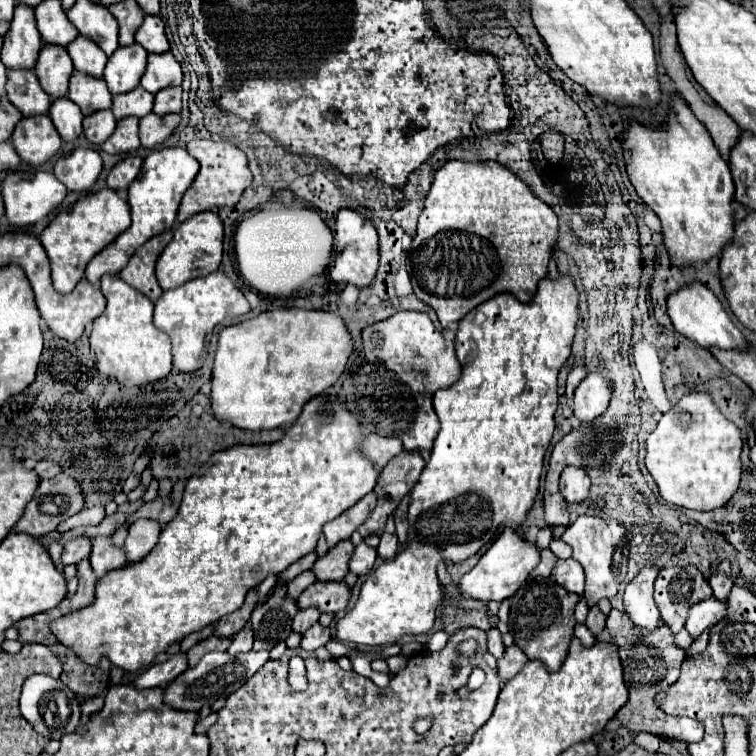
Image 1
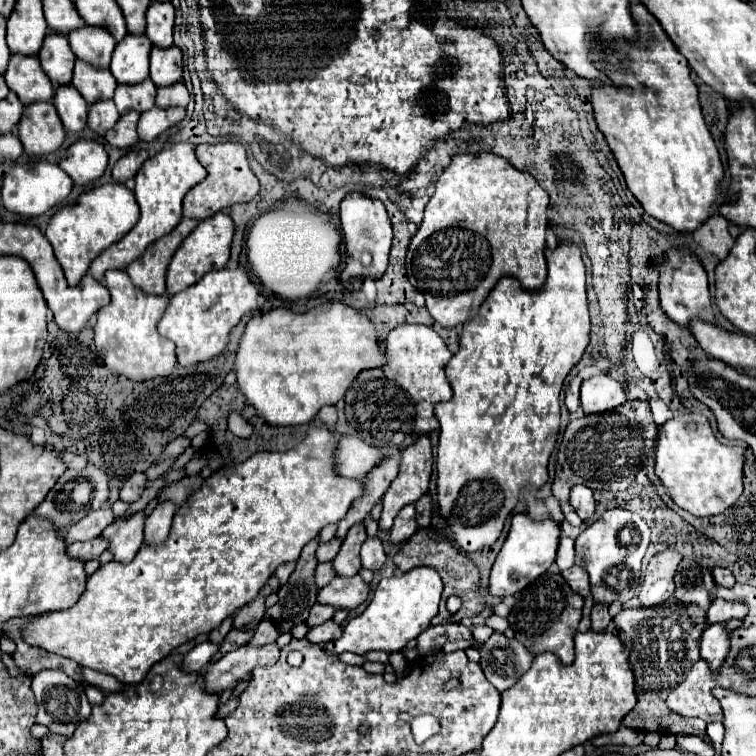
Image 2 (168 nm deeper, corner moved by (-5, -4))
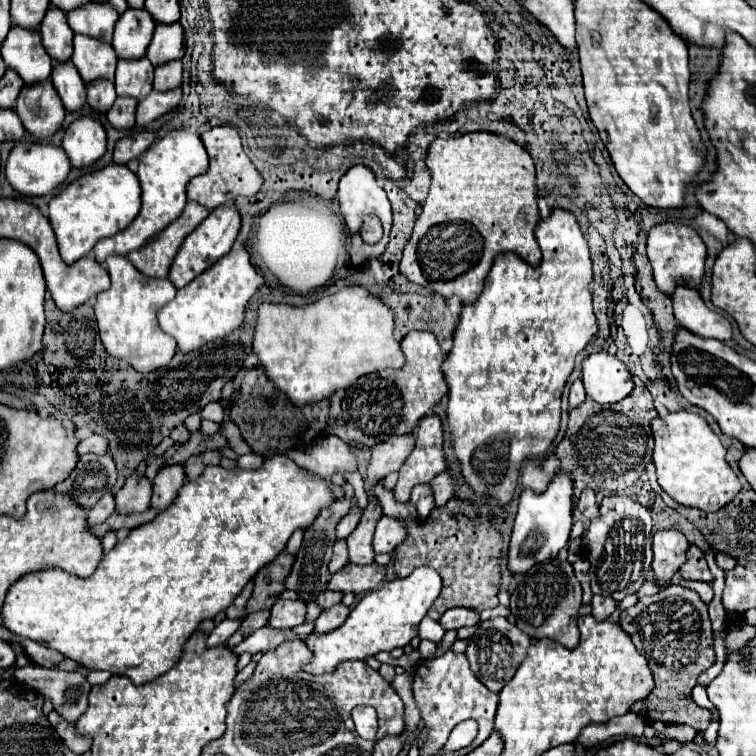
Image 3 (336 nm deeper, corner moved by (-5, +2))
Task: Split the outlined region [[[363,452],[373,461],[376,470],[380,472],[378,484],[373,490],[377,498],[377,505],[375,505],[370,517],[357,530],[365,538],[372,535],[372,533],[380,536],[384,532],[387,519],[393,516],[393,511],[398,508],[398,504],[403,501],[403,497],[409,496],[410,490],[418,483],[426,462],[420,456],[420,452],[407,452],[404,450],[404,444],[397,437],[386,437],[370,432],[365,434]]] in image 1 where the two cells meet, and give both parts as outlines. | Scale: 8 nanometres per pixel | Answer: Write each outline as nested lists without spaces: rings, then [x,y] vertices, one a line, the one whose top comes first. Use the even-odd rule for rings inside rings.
[[[367,432],[363,441],[363,452],[373,461],[376,470],[382,472],[391,459],[404,451],[404,444],[397,437],[386,437]]]
[[[402,451],[391,459],[380,472],[380,478],[373,493],[377,498],[377,505],[370,517],[358,527],[363,538],[376,533],[382,534],[389,517],[398,508],[404,496],[409,496],[410,490],[418,483],[426,462],[420,452]]]

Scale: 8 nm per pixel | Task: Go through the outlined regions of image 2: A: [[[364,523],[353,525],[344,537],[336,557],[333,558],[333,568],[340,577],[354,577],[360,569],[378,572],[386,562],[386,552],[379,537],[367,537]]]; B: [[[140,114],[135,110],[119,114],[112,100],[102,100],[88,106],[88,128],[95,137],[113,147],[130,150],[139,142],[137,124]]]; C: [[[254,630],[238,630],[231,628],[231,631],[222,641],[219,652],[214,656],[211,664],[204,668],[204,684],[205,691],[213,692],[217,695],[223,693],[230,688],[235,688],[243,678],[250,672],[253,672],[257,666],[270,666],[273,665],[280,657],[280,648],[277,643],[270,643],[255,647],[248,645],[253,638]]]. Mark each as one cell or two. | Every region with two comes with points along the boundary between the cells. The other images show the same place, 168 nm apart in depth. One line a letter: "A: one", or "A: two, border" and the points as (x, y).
A: two, border (367, 537), (359, 551), (362, 566)
B: two, border (120, 114), (104, 133), (103, 139)
C: two, border (247, 644), (237, 646), (214, 660)

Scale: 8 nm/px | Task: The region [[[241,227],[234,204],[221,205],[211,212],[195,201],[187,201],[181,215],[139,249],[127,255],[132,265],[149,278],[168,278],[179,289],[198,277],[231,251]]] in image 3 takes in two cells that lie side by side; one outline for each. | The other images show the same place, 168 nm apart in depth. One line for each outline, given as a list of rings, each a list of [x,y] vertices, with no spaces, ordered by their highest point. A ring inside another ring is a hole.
[[[187,201],[181,215],[139,249],[127,255],[132,265],[149,278],[168,278],[172,261],[185,237],[209,215],[207,207]]]
[[[234,204],[221,205],[213,209],[208,217],[185,237],[181,247],[178,249],[178,253],[172,261],[168,273],[169,282],[171,282],[176,289],[179,289],[180,287],[185,287],[187,283],[194,281],[195,277],[201,275],[203,271],[209,269],[211,265],[217,263],[219,259],[231,251],[231,247],[236,241],[236,237],[238,237],[240,227],[241,216]]]

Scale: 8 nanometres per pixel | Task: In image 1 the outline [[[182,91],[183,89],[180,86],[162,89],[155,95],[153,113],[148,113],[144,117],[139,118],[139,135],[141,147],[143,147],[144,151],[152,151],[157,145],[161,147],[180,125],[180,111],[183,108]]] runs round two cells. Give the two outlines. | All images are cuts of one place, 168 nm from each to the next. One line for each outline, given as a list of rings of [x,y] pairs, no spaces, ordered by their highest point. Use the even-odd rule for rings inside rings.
[[[166,87],[155,95],[153,113],[160,117],[168,116],[174,113],[180,114],[182,111],[182,87]]]
[[[148,113],[139,118],[139,135],[144,151],[152,151],[157,145],[161,147],[178,128],[180,119],[181,116],[178,113],[164,117]]]

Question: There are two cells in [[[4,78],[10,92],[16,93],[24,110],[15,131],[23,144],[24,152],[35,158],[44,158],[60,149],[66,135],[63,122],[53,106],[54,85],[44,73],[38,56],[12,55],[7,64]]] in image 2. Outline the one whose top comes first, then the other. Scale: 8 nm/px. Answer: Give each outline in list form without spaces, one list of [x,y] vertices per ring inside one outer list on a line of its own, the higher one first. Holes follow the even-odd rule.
[[[12,55],[3,76],[10,92],[16,93],[24,106],[35,104],[38,101],[52,102],[55,87],[48,75],[44,73],[38,56]]]
[[[45,101],[24,106],[15,131],[24,152],[35,158],[44,158],[58,151],[66,137],[66,129],[53,102]]]

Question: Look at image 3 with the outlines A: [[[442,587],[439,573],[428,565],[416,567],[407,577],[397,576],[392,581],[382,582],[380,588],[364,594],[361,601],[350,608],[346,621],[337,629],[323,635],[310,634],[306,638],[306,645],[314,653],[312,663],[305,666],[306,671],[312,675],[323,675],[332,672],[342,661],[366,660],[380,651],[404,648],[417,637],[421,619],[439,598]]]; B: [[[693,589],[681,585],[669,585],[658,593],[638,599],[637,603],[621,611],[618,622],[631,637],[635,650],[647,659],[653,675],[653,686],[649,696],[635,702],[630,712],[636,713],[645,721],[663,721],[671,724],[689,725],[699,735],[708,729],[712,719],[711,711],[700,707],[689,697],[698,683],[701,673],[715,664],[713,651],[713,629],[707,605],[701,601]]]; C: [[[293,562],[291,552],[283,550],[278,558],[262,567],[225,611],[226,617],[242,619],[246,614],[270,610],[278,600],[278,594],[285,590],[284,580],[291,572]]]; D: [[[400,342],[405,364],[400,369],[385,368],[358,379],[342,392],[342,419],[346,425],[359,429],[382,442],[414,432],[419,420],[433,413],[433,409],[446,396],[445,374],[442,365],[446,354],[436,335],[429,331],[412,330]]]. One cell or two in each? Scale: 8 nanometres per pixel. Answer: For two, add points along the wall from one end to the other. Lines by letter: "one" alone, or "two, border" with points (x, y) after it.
A: one
B: one
C: two, border (254, 580), (250, 597), (245, 604), (246, 613)
D: one

